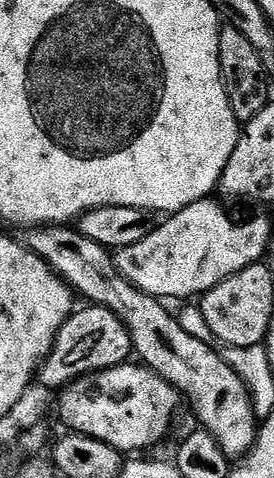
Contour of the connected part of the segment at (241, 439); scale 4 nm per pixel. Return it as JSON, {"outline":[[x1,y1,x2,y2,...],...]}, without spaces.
{"outline":[[28,226,21,232,24,233,19,233,20,243,50,265,73,293,80,295,81,292,88,299,85,301,89,305,109,308,128,327,135,355,153,372,158,373,162,379,177,388,186,397,187,403,189,400,196,407,196,416,200,419,199,427,216,439,218,446,222,446,222,450,228,457,243,458,251,452,256,445,258,431,258,417,256,411,252,409,252,399,242,378,238,378,238,374,234,374,234,370,226,366,226,362,222,362,216,348,206,346,206,342,198,342,194,334,186,334,186,330,182,330,179,319,173,313,171,316,164,309,165,301,133,286,117,270,115,255,109,249,98,246,94,238,86,238,86,234,82,234,72,226]]}

